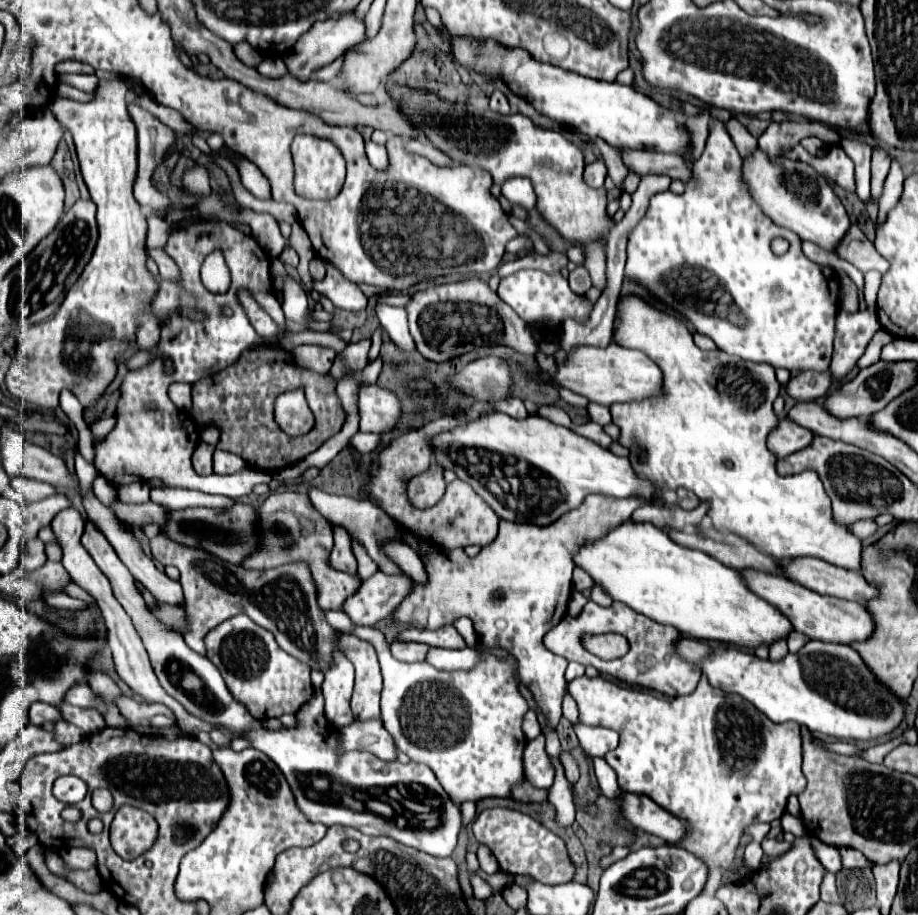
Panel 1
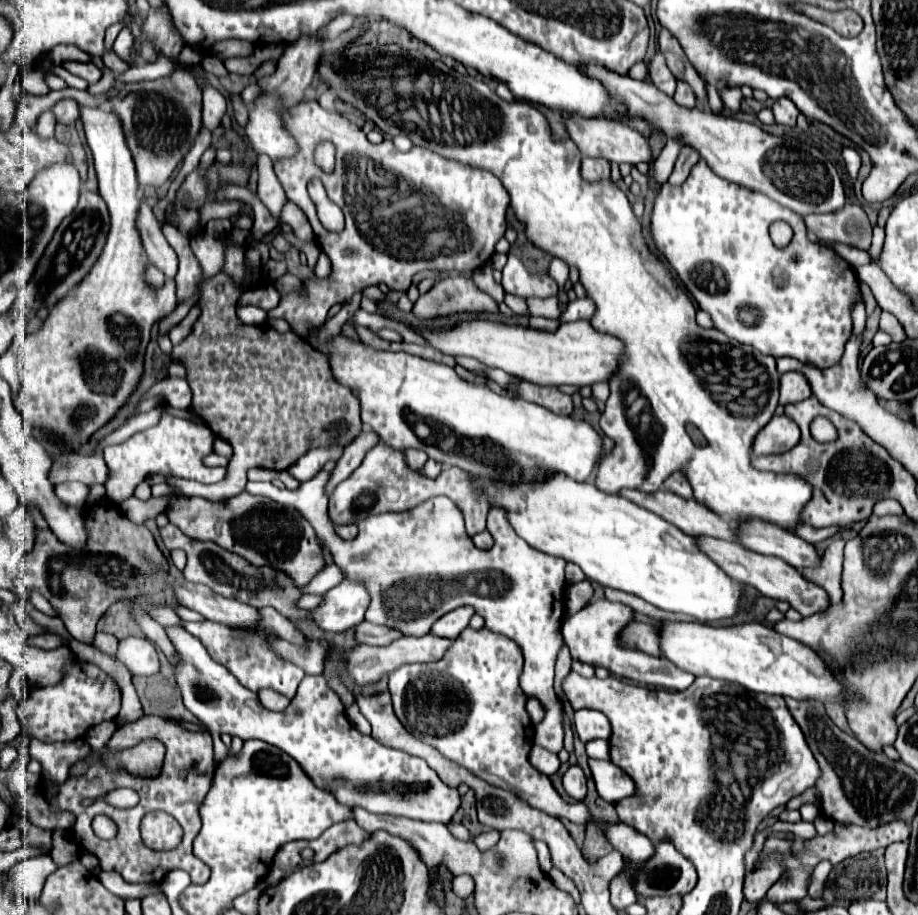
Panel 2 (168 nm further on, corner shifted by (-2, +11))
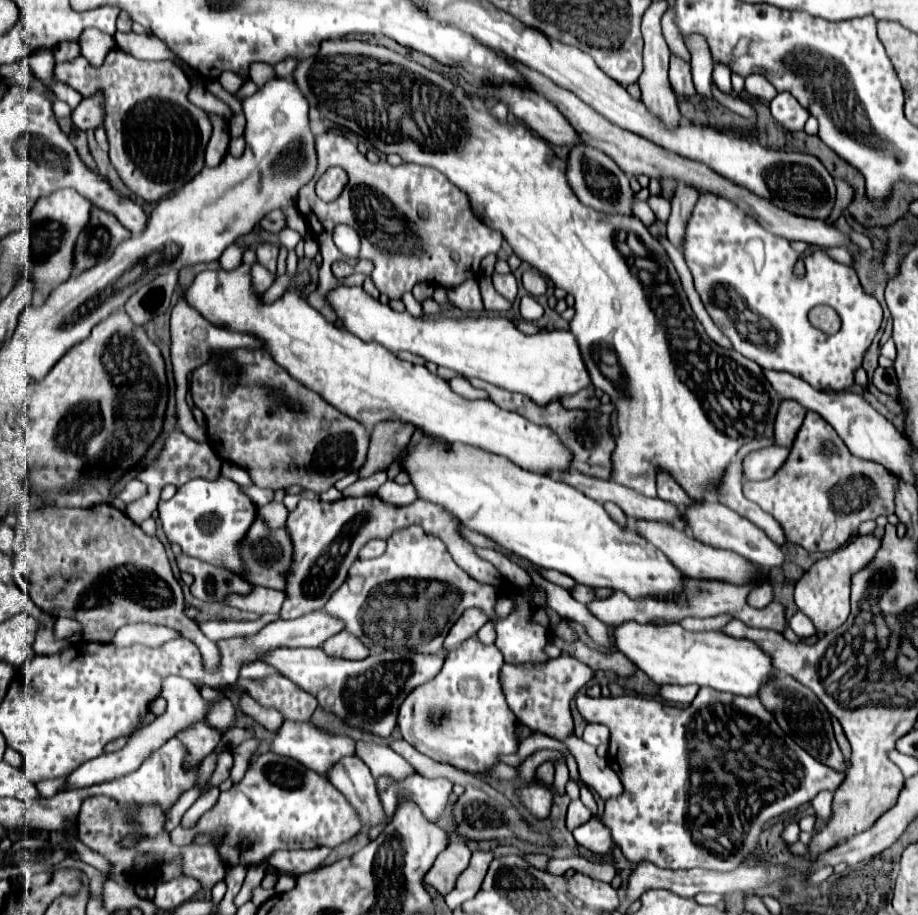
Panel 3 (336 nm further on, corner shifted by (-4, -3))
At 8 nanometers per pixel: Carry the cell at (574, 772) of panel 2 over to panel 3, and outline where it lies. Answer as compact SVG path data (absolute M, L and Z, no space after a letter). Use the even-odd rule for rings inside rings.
M573 800L569 804L569 810L567 810L567 830L573 832L581 824L585 824L589 818L591 818L591 812L583 806L583 802L581 800Z

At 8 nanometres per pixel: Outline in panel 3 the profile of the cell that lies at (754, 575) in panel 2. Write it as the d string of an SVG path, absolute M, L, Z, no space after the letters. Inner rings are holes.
M633 520L633 528L647 542L651 542L657 550L661 550L671 560L671 564L679 572L683 572L685 576L709 578L709 580L727 580L727 582L733 582L733 584L745 584L745 582L751 582L755 578L761 578L745 558L741 558L735 552L721 550L721 548L711 548L711 546L699 542L697 538L689 536L683 530L683 526L677 526L677 522L667 524L667 522L657 522L657 520Z

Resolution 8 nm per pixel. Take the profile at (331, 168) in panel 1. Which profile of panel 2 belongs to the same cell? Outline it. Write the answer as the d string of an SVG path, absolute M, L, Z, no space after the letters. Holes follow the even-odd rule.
M319 144L317 150L315 150L315 164L331 174L335 170L335 148L331 144Z

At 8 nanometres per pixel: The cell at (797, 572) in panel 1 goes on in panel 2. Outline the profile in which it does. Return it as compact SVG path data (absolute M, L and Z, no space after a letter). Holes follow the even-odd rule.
M739 526L739 530L741 544L753 552L783 558L797 570L819 566L821 556L813 544L805 542L797 534L789 534L789 530L781 530L779 526Z

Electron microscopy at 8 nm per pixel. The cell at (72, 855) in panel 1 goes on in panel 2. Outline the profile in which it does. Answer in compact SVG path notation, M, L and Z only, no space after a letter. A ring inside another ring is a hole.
M51 854L33 856L9 870L9 888L13 888L15 894L25 894L25 898L39 898L45 878L57 868L59 864L51 858Z

